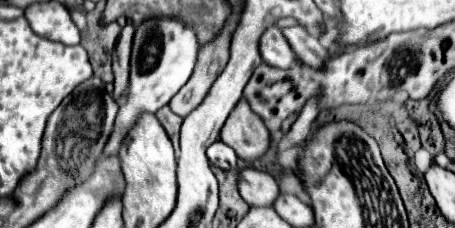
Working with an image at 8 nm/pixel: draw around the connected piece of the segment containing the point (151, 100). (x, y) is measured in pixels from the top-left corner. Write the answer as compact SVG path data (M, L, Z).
M158 16L148 18L136 26L134 42L132 42L132 60L130 60L130 90L126 102L120 106L116 116L116 128L112 132L112 140L108 140L108 148L104 148L104 156L118 154L120 140L132 128L140 112L156 112L158 108L166 106L172 96L188 82L194 72L200 40L194 26L184 24L176 16Z

